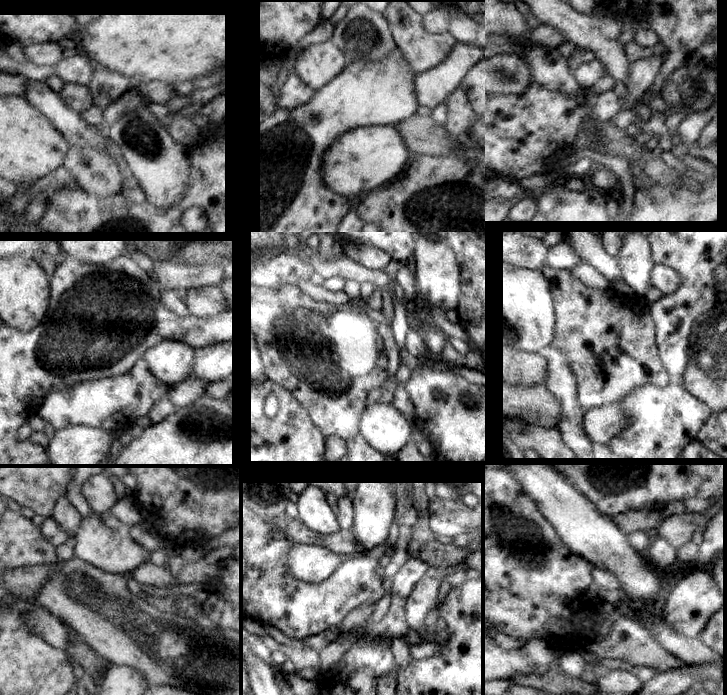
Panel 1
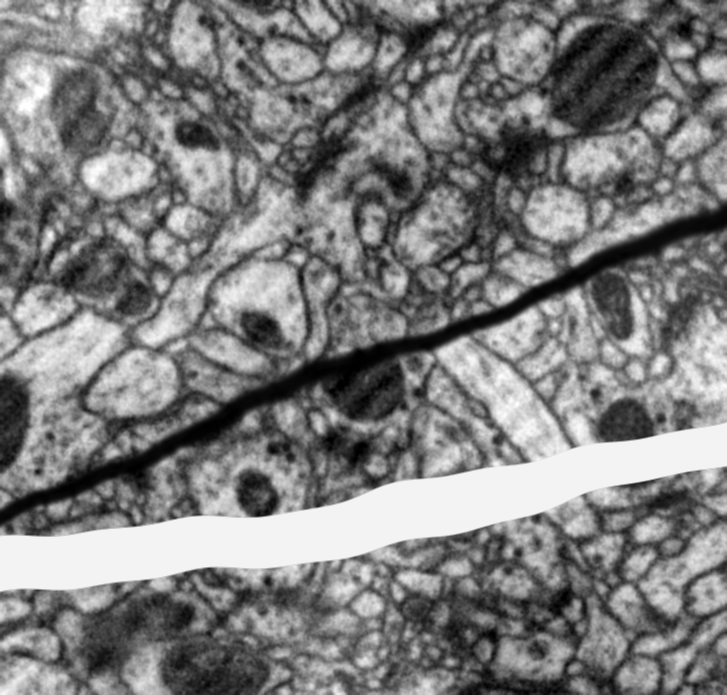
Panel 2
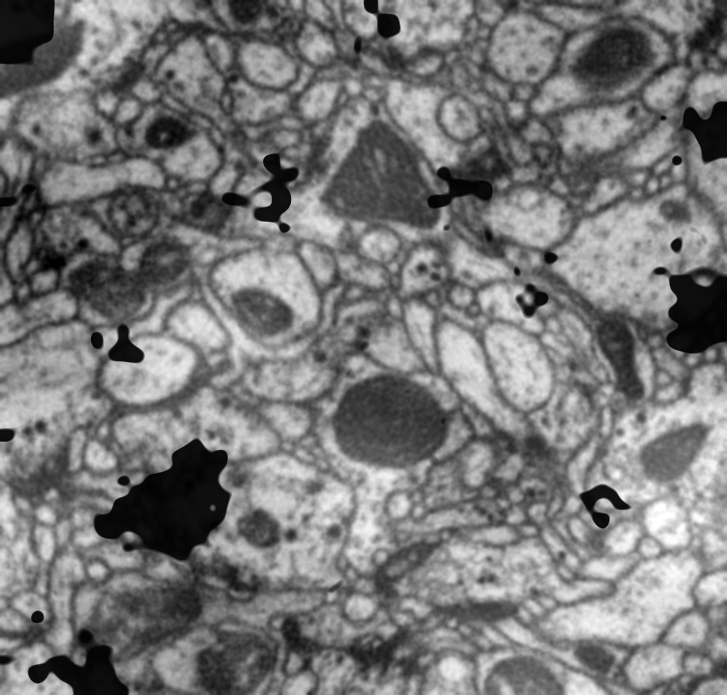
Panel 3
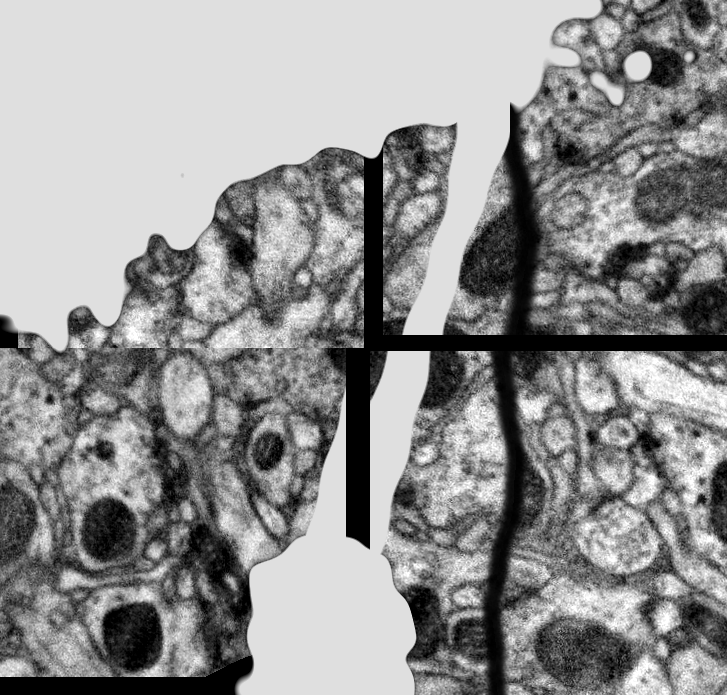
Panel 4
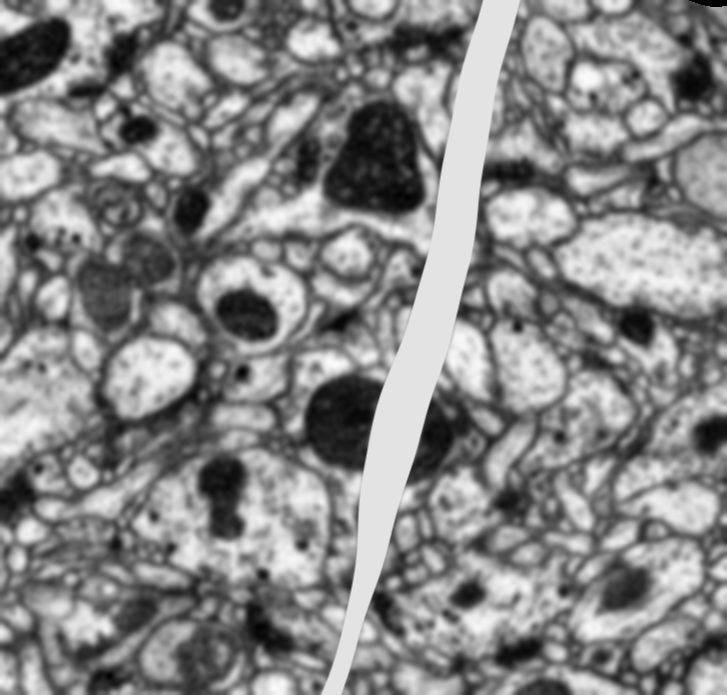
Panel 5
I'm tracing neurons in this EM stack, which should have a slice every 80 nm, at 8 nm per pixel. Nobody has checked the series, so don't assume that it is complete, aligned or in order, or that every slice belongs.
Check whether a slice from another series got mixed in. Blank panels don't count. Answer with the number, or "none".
4

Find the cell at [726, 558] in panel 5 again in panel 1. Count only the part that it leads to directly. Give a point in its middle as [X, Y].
[689, 604]

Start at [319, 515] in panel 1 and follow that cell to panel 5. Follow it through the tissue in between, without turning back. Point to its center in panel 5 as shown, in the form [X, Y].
[312, 39]

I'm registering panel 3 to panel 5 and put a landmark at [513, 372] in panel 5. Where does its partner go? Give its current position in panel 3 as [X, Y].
[502, 372]

